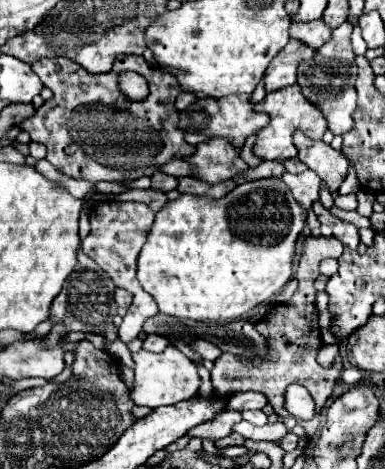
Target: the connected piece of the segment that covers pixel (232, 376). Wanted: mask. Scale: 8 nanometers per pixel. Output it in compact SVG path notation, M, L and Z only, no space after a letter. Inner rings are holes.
M305 236L303 238L303 252L301 252L301 258L297 262L297 272L295 272L295 278L299 280L297 298L287 304L277 304L269 316L265 316L261 322L255 324L255 328L267 338L265 358L241 358L241 356L233 356L225 352L221 354L221 358L215 360L215 366L211 370L211 382L219 398L227 398L237 392L255 390L269 398L277 416L287 418L289 412L283 406L283 392L293 382L301 384L311 392L315 406L317 406L317 416L313 420L301 421L301 425L309 438L315 438L319 434L319 412L325 406L327 398L333 394L335 380L343 372L343 362L341 362L341 354L335 356L335 362L331 368L323 368L317 362L317 354L323 348L323 342L321 342L321 332L319 332L319 316L315 308L315 294L317 294L315 280L319 276L321 260L339 258L341 250L343 250L341 242L337 242L337 238L333 236L329 238L327 236Z

